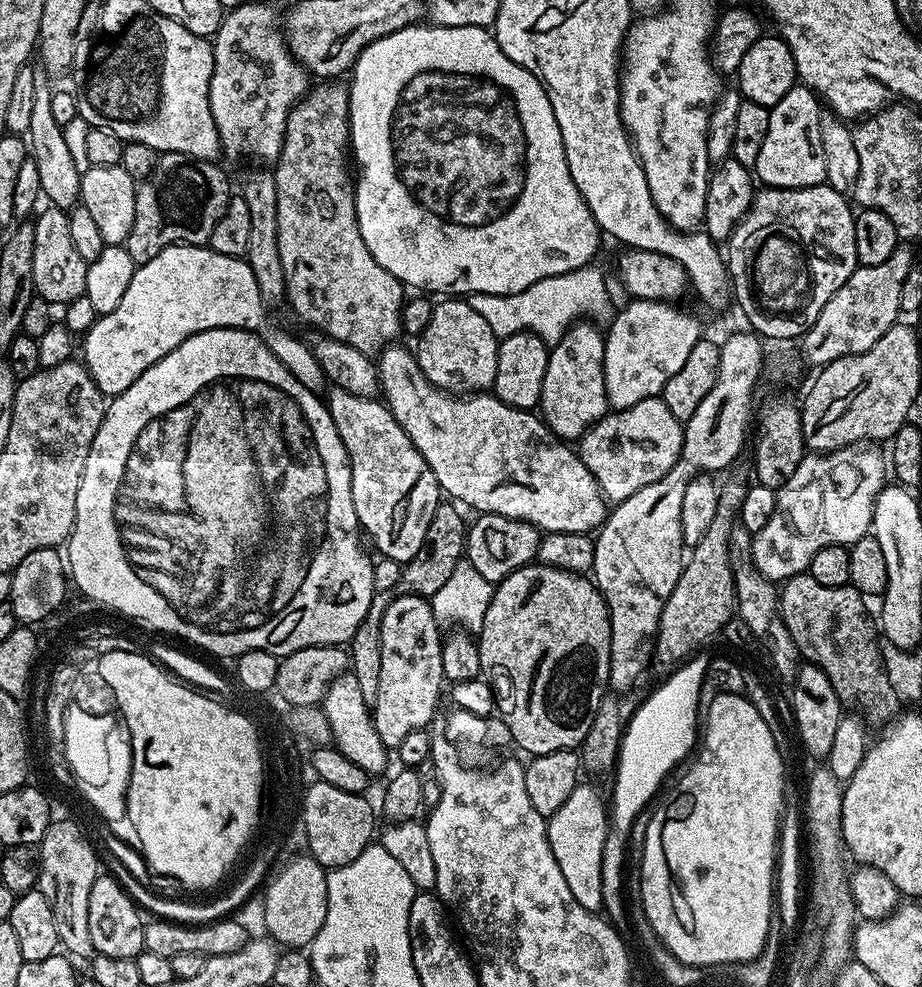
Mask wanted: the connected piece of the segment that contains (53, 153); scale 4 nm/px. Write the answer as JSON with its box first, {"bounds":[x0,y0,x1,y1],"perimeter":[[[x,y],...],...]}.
{"bounds":[26,66,81,210],"perimeter":[[[40,66],[33,67],[32,73],[34,74],[34,115],[30,117],[30,126],[26,133],[27,151],[34,166],[38,166],[43,199],[57,208],[71,210],[77,207],[80,198],[81,172],[78,166],[74,166],[74,158],[70,158],[62,125],[54,119],[54,114],[50,111],[50,98],[54,88],[53,85],[48,85],[49,73]]]}

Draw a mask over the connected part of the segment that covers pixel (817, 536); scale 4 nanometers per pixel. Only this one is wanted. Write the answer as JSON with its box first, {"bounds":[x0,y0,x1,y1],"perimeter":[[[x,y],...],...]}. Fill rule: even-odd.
{"bounds":[750,446,886,582],"perimeter":[[[853,446],[839,448],[833,452],[805,455],[794,474],[791,474],[778,489],[770,522],[766,522],[766,526],[762,526],[762,530],[758,530],[751,537],[750,561],[757,572],[773,582],[783,582],[792,576],[807,573],[810,562],[814,554],[818,554],[818,550],[839,544],[851,546],[863,536],[869,535],[872,527],[872,504],[876,495],[886,486],[885,457],[883,460],[872,448],[875,447]]]}

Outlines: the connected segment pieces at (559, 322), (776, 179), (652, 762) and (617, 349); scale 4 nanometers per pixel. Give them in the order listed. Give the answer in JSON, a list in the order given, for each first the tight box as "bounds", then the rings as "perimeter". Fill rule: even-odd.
[{"bounds":[467,266,614,346],"perimeter":[[[596,266],[547,276],[534,282],[534,286],[509,296],[473,292],[467,297],[467,301],[470,306],[474,306],[474,310],[478,310],[478,314],[482,314],[482,318],[486,318],[486,323],[490,325],[490,330],[494,330],[496,337],[532,332],[549,346],[561,340],[568,329],[581,318],[600,322],[603,316],[611,317],[614,312],[612,300],[608,297],[608,288],[604,285],[604,276]]]},{"bounds":[754,86,828,188],"perimeter":[[[797,86],[786,90],[782,102],[768,109],[770,126],[758,153],[754,176],[765,188],[809,188],[828,179],[826,158],[822,154],[820,133],[821,101],[809,88]]]},{"bounds":[614,654,709,800],"perimeter":[[[693,654],[683,661],[657,692],[650,693],[641,702],[632,721],[627,721],[624,739],[620,741],[620,759],[614,769],[616,784],[624,788],[626,795],[636,795],[640,800],[650,799],[656,787],[667,778],[668,771],[679,760],[689,759],[698,740],[698,709],[702,704],[699,690],[709,662],[707,655],[700,655]]]},{"bounds":[604,298,702,410],"perimeter":[[[635,298],[627,302],[629,304],[621,312],[619,309],[611,317],[612,325],[606,328],[604,338],[604,386],[608,407],[612,410],[638,406],[638,402],[646,398],[660,396],[666,382],[670,382],[670,378],[674,378],[674,374],[682,370],[682,365],[686,362],[690,350],[694,350],[694,346],[702,338],[699,322],[690,313],[676,308],[680,306],[675,303],[667,300],[637,300]]]}]

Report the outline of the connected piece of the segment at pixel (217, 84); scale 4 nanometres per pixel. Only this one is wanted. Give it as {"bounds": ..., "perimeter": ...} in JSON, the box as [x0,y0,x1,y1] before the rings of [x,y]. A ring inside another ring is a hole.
{"bounds":[210,2,310,165],"perimeter":[[[256,2],[225,11],[224,21],[212,40],[212,53],[214,74],[210,78],[210,114],[214,116],[214,126],[218,128],[221,153],[232,160],[244,160],[249,156],[252,160],[261,160],[264,163],[261,165],[275,165],[284,145],[288,115],[310,87],[309,73],[288,50],[281,17],[276,17],[270,5]]]}

